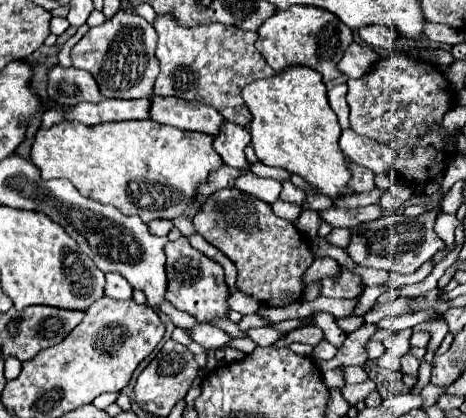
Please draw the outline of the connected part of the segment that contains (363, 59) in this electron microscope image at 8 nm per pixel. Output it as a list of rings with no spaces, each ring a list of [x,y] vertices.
[[[351,44],[345,52],[345,56],[339,62],[339,70],[347,76],[347,78],[361,78],[363,74],[371,72],[371,68],[375,66],[375,62],[379,60],[377,52],[373,52],[369,46],[359,46],[359,44]]]

